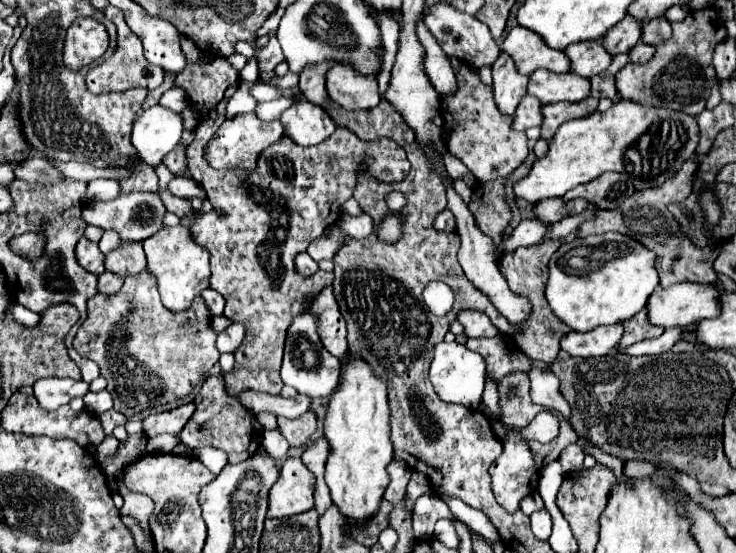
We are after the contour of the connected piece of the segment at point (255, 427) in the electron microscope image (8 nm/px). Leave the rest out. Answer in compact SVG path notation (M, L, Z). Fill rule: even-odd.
M220 374L206 376L194 402L196 402L196 412L192 414L192 418L188 420L188 424L180 432L180 440L184 446L188 446L192 450L204 448L204 446L220 448L228 454L230 464L242 462L244 458L252 456L252 452L256 452L260 448L260 444L262 444L260 430L264 430L264 428L260 426L260 422L256 420L256 416L248 408L244 408L240 402L236 402L234 398L224 394L224 380ZM210 392L214 392L214 394L210 394Z

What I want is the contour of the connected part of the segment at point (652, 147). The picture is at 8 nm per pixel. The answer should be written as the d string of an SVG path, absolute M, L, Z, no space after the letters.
M618 100L606 112L594 112L590 116L564 122L564 126L560 126L560 130L554 134L552 142L548 144L548 154L542 160L534 162L530 174L524 180L514 184L514 194L518 198L524 198L526 202L563 197L574 186L586 184L604 172L628 174L628 180L634 184L636 190L656 188L668 178L672 178L680 170L680 166L694 156L698 142L700 142L700 128L694 116L688 116L678 110L654 108L630 100Z

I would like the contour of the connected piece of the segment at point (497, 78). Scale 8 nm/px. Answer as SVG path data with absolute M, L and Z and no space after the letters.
M500 54L498 60L492 66L492 78L494 78L494 98L496 104L500 106L500 110L504 114L514 114L520 100L526 96L526 88L528 88L528 76L522 76L516 70L516 64L512 60L512 56L508 54Z

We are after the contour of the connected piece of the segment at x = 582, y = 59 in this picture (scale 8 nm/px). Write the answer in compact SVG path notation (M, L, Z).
M578 42L578 44L568 46L564 52L572 60L572 72L584 78L602 74L604 70L608 70L612 62L612 56L602 46L602 42Z

